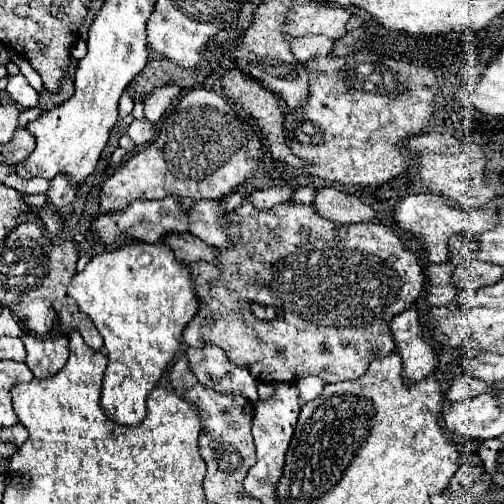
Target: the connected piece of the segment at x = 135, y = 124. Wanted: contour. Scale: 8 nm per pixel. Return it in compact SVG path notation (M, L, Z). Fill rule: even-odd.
M135 118L131 124L129 124L129 130L127 130L129 138L137 144L137 146L147 146L153 138L155 138L155 124L145 120L145 118Z

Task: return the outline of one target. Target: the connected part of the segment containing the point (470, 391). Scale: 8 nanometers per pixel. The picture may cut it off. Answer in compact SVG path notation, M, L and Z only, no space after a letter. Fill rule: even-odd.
M461 374L461 376L457 376L457 378L451 382L445 398L447 398L449 402L461 402L461 400L475 398L475 396L487 392L487 390L489 390L489 384L485 384L483 380L477 380L477 378L471 378L471 376L467 376L467 374Z

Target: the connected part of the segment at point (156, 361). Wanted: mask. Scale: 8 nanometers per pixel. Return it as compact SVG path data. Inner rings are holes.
M127 242L121 248L91 258L91 262L71 280L67 294L77 302L79 310L83 310L93 320L107 348L109 364L105 370L101 392L103 412L115 422L121 422L125 426L137 426L145 418L145 400L149 392L155 388L157 380L161 378L181 344L183 328L193 320L193 316L201 308L201 300L195 294L193 276L189 268L177 262L173 250L163 242Z

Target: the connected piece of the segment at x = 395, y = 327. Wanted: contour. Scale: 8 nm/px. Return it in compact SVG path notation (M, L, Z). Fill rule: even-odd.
M415 306L391 320L391 334L395 338L397 352L403 358L403 376L409 382L419 382L437 368L437 354L423 336Z

